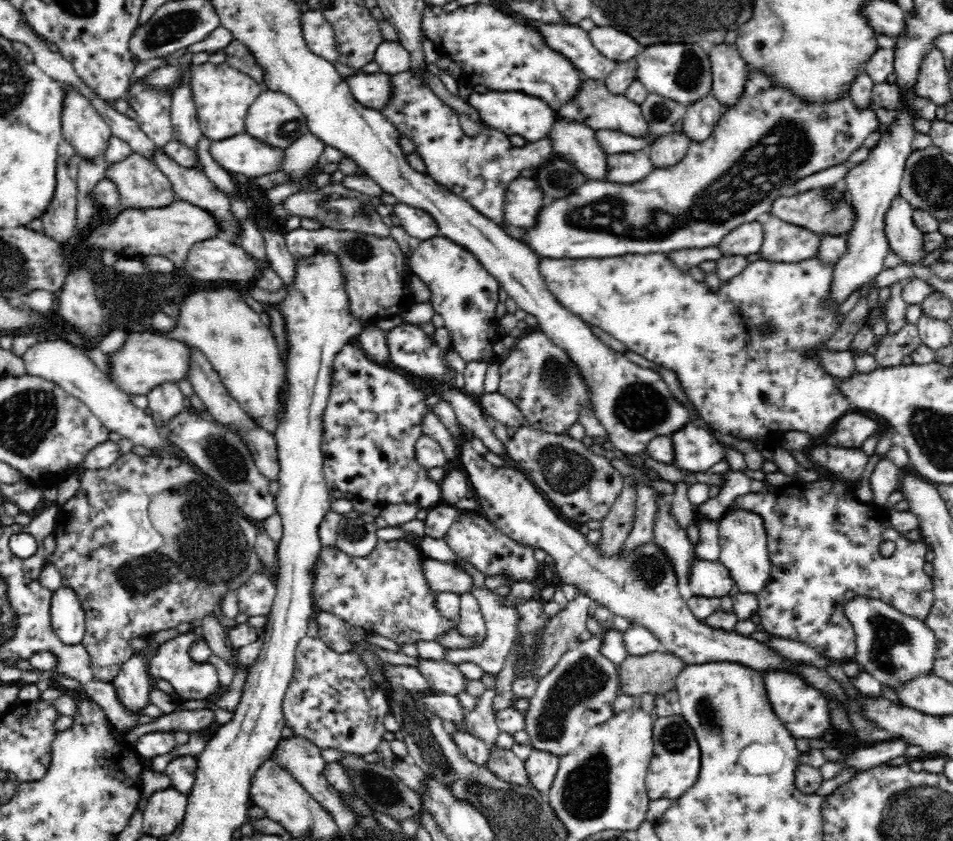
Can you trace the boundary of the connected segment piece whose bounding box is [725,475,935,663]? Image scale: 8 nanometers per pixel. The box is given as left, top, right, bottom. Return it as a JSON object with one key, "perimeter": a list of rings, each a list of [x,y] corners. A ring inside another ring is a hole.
{"perimeter":[[[822,475],[822,478],[822,481],[789,485],[766,494],[738,496],[729,504],[725,514],[730,514],[732,510],[745,510],[761,516],[771,562],[776,569],[784,571],[773,572],[772,584],[757,596],[760,626],[769,634],[782,639],[810,645],[833,662],[853,662],[857,650],[855,632],[848,618],[844,617],[844,603],[852,596],[877,598],[904,616],[925,622],[935,604],[933,580],[924,573],[926,553],[930,548],[922,538],[914,542],[908,538],[907,533],[896,530],[889,523],[888,516],[880,516],[880,507],[856,502],[854,493],[850,494],[850,489],[846,490],[846,485],[840,484],[840,481],[833,481],[826,475]],[[782,538],[799,539],[791,544],[788,539]],[[888,541],[893,541],[896,545],[896,551],[891,558],[885,558],[880,551],[880,546]],[[791,562],[792,572],[787,572]]]}

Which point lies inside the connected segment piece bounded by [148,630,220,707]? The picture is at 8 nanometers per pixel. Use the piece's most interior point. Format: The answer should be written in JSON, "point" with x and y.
{"point":[191,680]}

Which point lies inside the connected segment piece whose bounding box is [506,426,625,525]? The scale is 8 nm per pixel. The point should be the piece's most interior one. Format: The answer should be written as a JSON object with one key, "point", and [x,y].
{"point":[583,485]}

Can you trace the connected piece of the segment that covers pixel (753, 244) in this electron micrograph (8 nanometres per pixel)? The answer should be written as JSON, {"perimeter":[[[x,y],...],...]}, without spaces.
{"perimeter":[[[762,219],[758,222],[750,222],[750,224],[742,224],[740,228],[732,230],[732,234],[728,234],[728,238],[721,240],[718,247],[724,251],[726,255],[744,255],[760,253],[764,242],[764,227]]]}

